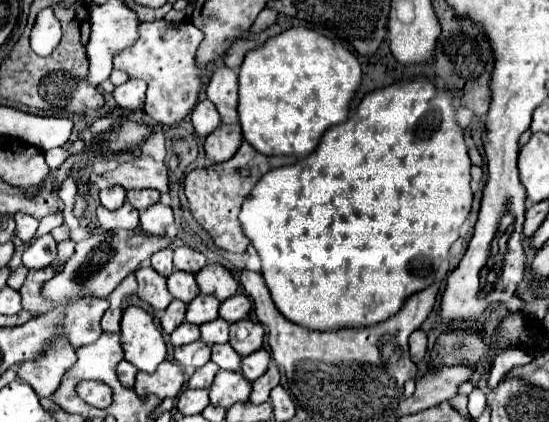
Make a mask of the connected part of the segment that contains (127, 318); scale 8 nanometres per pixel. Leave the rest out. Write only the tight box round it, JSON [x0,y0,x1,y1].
[120,305,166,373]

